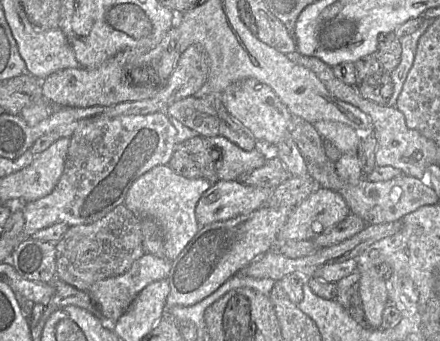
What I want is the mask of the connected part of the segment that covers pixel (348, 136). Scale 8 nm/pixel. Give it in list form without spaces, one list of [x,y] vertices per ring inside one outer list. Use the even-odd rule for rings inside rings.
[[[318,121],[313,126],[324,140],[333,143],[342,154],[358,153],[362,133],[336,121]]]

